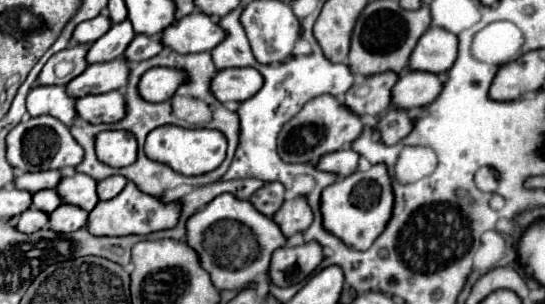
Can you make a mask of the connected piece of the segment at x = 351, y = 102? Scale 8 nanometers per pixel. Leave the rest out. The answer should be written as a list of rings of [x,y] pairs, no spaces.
[[[381,72],[375,76],[355,76],[355,84],[345,94],[345,104],[355,114],[379,114],[391,104],[391,90],[397,82],[397,72]]]

